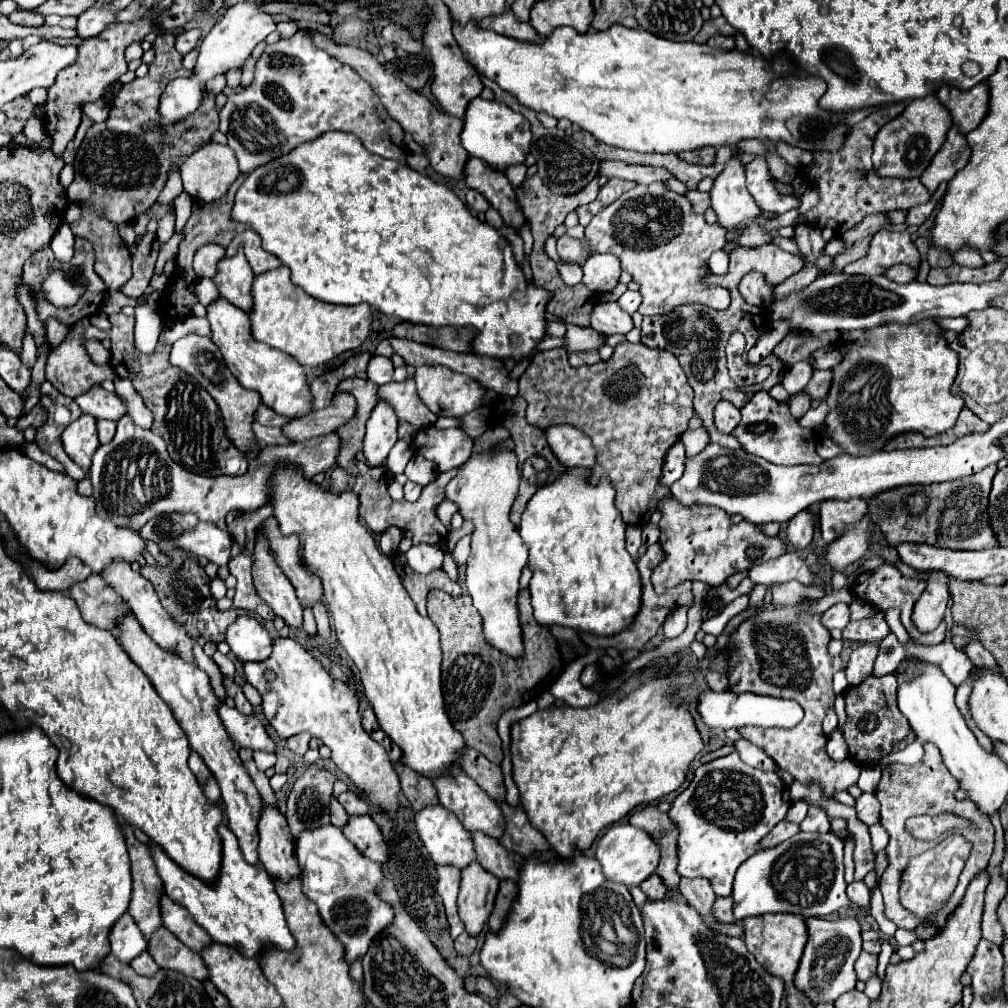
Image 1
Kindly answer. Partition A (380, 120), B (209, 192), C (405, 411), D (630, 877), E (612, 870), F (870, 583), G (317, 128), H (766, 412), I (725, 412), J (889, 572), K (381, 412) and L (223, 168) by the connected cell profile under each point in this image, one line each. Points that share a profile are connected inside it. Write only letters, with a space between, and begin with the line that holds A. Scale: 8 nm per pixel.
A G
B L
C
D E
F J
H
I
K

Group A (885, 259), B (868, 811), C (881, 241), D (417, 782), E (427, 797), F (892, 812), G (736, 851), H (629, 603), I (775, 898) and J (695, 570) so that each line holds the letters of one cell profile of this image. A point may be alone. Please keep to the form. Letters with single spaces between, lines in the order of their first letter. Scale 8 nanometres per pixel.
A C
B
D E
F
G
H
I
J

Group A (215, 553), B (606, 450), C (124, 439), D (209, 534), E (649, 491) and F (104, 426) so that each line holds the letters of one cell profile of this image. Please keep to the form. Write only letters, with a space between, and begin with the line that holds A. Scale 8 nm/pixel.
A D
B E
C
F

